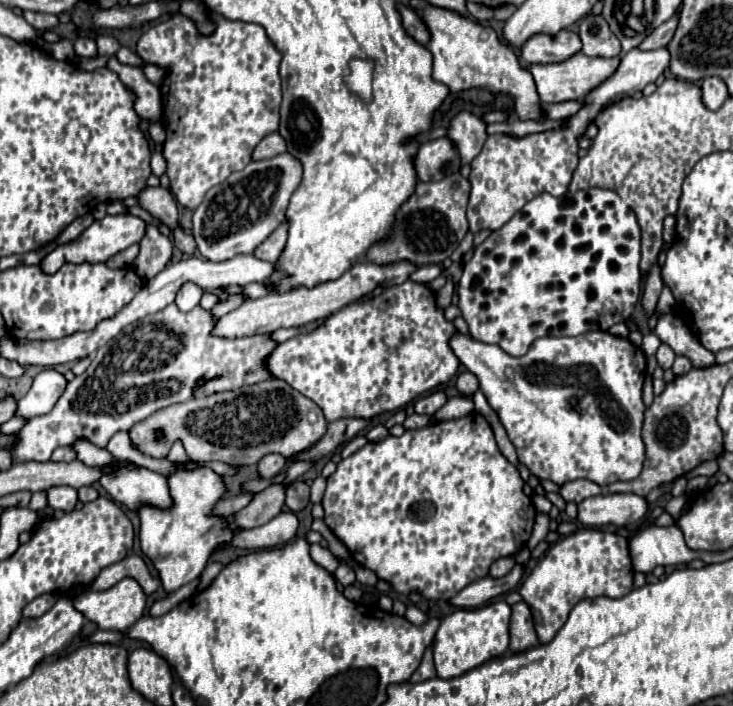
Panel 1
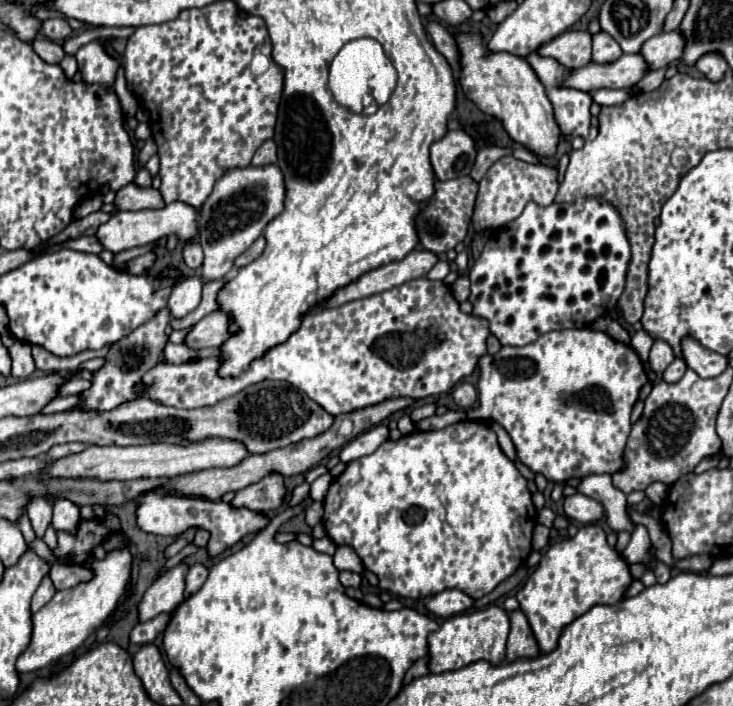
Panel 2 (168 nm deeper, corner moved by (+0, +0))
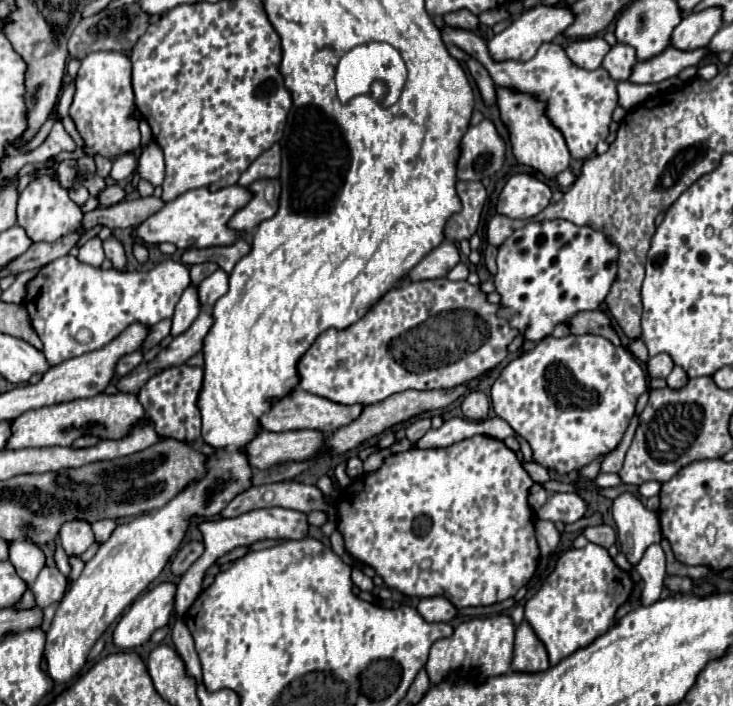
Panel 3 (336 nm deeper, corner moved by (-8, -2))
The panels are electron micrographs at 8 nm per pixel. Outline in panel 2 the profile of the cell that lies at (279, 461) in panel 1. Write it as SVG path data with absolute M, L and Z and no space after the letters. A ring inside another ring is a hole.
M269 473L267 477L263 477L263 481L257 481L257 483L249 485L247 489L237 491L237 495L231 503L233 503L233 507L265 511L265 509L277 509L283 503L283 497L285 497L283 475Z

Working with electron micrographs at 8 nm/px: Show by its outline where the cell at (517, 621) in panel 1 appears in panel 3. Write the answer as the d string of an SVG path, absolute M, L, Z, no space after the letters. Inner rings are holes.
M523 621L515 631L515 657L513 657L513 671L547 671L549 657L545 645L537 639L531 625Z

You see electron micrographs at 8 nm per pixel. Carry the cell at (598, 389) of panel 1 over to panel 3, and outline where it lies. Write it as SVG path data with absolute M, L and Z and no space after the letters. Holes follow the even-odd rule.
M567 335L561 339L547 337L533 351L513 359L499 375L491 389L493 411L505 419L533 449L533 459L559 473L579 471L597 455L611 453L623 439L635 413L635 403L647 391L647 377L633 355L615 347L609 339L597 335Z

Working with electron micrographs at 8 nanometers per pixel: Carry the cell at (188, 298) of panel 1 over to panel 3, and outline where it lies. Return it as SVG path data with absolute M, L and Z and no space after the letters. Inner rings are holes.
M187 287L175 305L175 313L171 317L171 335L177 337L183 331L191 327L195 317L199 315L199 299L197 299L197 287Z

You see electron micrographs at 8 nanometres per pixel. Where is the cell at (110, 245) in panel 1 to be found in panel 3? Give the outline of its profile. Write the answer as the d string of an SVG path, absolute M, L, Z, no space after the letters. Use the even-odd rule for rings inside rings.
M239 185L221 187L217 191L209 191L207 187L187 191L177 199L169 201L159 213L151 215L147 221L137 225L135 237L139 237L145 243L167 241L177 245L177 249L207 249L207 247L231 245L241 237L241 233L229 229L227 223L239 209L243 209L251 201L251 197L253 197L251 191Z

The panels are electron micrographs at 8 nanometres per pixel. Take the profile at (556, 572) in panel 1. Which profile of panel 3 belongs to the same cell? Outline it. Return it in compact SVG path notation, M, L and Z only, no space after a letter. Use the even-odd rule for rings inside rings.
M589 543L583 549L569 549L557 557L555 569L541 581L539 591L525 603L525 619L535 635L543 641L551 665L559 663L567 655L573 655L579 647L587 647L591 639L597 639L611 627L615 611L629 599L633 581L629 573L621 571L607 549Z

